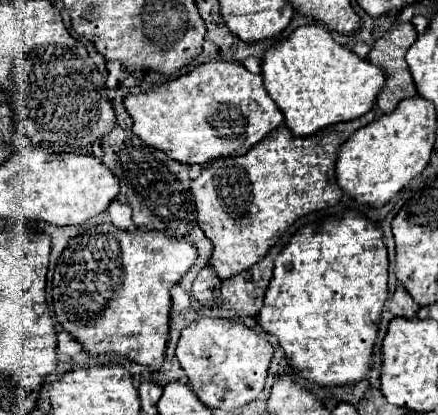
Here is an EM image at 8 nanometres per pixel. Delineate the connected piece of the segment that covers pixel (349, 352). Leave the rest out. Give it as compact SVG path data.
M347 211L343 217L329 217L323 223L305 225L291 237L275 259L273 277L257 319L267 333L277 335L297 375L323 387L353 385L363 379L371 365L371 351L379 329L377 323L381 321L381 311L387 301L387 267L387 247L381 227L357 211Z

